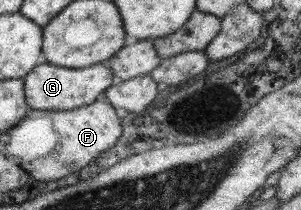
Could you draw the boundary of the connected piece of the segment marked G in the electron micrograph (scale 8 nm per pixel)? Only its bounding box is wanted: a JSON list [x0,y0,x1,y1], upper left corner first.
[26,60,119,111]

